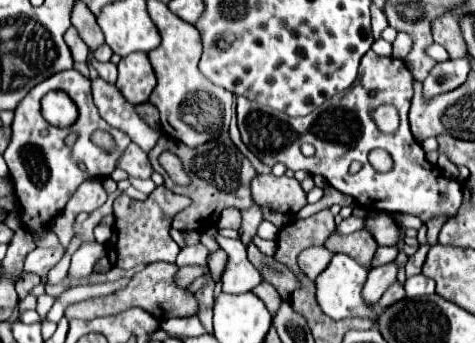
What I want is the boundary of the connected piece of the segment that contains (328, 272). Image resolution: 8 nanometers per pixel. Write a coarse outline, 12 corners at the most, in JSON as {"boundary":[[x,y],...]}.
{"boundary":[[335,254],[317,276],[317,302],[333,320],[377,324],[361,290],[369,268]]}

